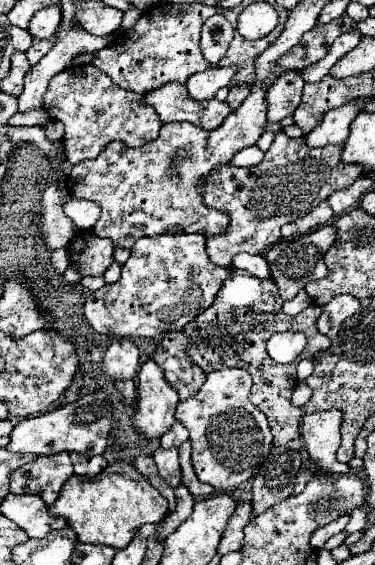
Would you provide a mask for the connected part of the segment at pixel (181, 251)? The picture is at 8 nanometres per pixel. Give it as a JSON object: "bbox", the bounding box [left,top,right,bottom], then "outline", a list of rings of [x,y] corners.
{"bbox":[85,235,229,339],"outline":[[[203,235],[143,237],[133,245],[131,257],[123,265],[121,279],[117,283],[101,287],[87,299],[85,317],[97,333],[105,333],[111,337],[127,337],[127,339],[157,337],[157,335],[169,333],[173,329],[183,329],[199,313],[203,313],[207,307],[211,307],[211,303],[215,301],[215,295],[219,293],[227,275],[229,275],[229,269],[211,265],[207,251],[205,251]]]}

